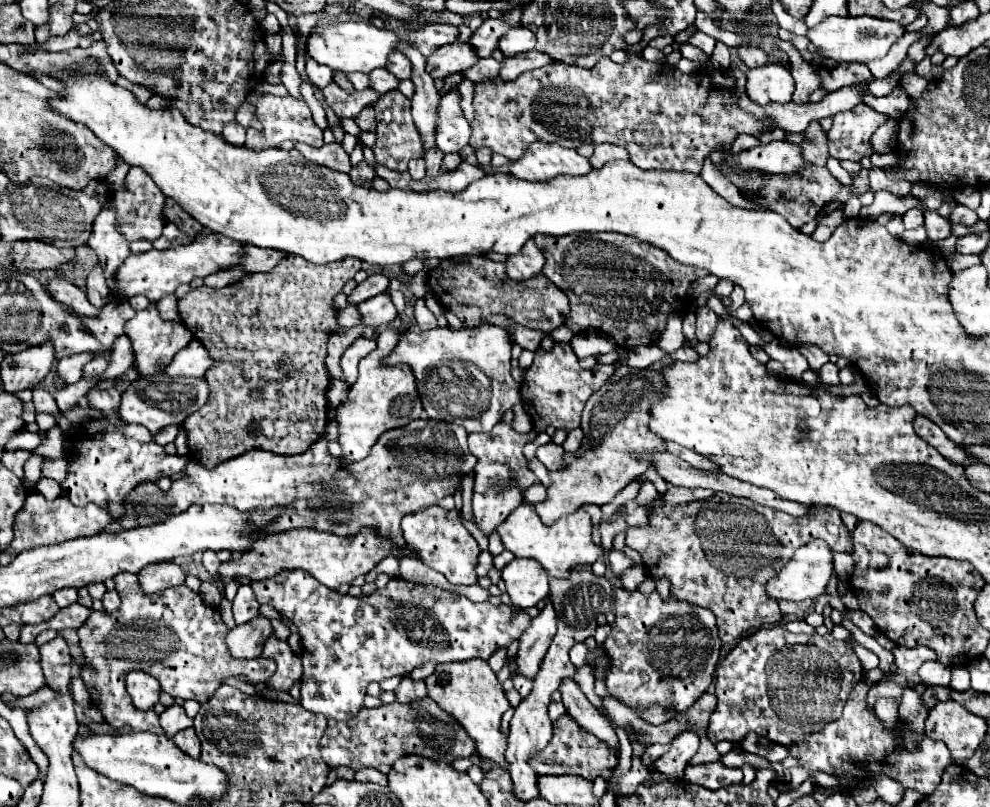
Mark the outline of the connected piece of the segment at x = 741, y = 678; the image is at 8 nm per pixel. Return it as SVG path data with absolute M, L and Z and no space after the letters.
M774 625L774 627L764 627L764 629L760 629L760 631L756 631L756 633L752 633L750 637L746 637L746 639L742 639L720 663L718 663L718 667L716 667L716 697L718 697L718 705L716 705L716 711L712 713L712 717L710 717L710 731L708 731L708 735L710 735L710 741L716 745L718 741L722 741L722 739L726 739L726 741L734 741L734 743L738 743L746 733L750 733L750 731L754 731L754 733L758 733L758 735L762 735L762 737L768 737L770 741L774 741L774 743L778 743L778 745L788 745L788 743L792 743L794 739L804 739L806 735L810 735L810 733L814 733L814 731L820 731L822 727L826 727L826 723L828 721L834 721L836 717L838 717L838 713L840 713L840 709L842 709L842 705L844 705L844 701L846 701L846 697L848 697L848 685L850 685L850 689L854 687L854 673L852 673L852 667L856 667L858 665L858 657L854 655L854 651L852 649L848 649L846 645L844 645L844 641L836 641L830 633L826 633L824 637L820 637L820 635L792 635L792 633L788 633L784 627L780 627L780 625Z

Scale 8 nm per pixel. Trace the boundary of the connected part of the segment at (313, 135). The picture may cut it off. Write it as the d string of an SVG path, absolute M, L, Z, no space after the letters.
M262 95L258 101L252 103L254 113L258 117L258 121L262 123L262 131L264 143L260 143L261 149L269 149L278 147L282 141L290 139L290 141L302 141L308 143L312 147L322 147L324 145L324 137L322 137L322 129L316 127L312 113L308 109L308 105L300 99L294 99L292 95L286 97L274 97L274 95Z

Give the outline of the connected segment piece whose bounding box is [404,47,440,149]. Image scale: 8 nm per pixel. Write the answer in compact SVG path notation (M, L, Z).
M408 47L404 49L404 55L410 59L412 63L412 83L414 83L414 95L412 95L412 117L414 123L424 139L424 147L430 149L434 147L434 119L436 119L436 111L434 107L438 105L438 89L434 87L434 79L430 79L430 75L426 75L426 57L416 49L416 47Z

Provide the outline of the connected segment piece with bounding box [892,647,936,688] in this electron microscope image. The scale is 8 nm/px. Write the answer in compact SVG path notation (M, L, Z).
M894 647L892 653L896 657L897 671L907 677L907 684L911 688L918 685L918 667L926 659L936 659L934 651L930 651L928 647L914 647L914 649Z

